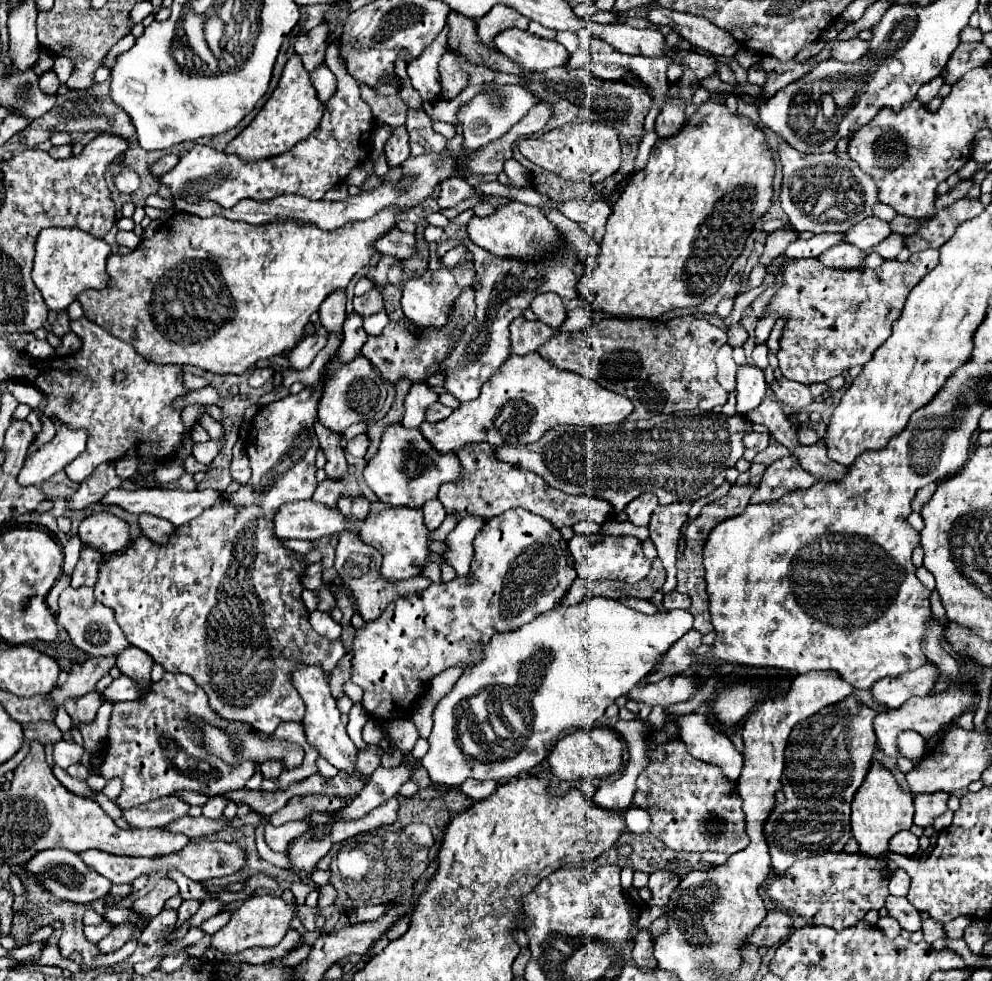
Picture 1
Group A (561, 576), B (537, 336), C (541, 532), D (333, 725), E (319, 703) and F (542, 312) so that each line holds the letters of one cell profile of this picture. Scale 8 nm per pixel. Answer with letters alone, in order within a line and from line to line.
A C
B
D E
F

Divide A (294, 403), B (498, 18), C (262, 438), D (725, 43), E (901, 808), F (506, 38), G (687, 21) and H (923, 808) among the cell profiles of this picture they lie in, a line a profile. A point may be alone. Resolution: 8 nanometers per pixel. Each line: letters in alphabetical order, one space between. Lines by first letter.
A C
B
D G
E
F
H

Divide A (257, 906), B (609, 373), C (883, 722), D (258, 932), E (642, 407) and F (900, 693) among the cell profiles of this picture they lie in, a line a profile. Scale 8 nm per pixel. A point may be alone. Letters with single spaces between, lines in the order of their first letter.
A D
B E
C
F

